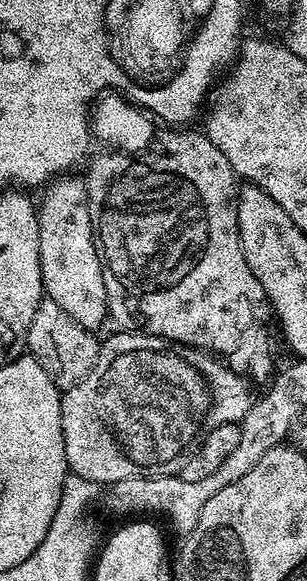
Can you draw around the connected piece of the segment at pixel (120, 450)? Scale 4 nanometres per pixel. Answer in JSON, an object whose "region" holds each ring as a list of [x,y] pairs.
{"region":[[[126,330],[116,331],[116,336],[111,336],[108,340],[104,339],[99,345],[99,353],[97,354],[97,362],[93,366],[93,370],[89,370],[89,374],[85,374],[85,378],[81,378],[81,382],[77,382],[71,388],[66,389],[61,396],[61,430],[63,431],[63,437],[65,438],[65,458],[67,459],[68,469],[74,475],[81,478],[89,478],[96,486],[110,486],[121,482],[122,480],[128,480],[134,476],[169,476],[178,473],[182,468],[184,460],[187,459],[189,453],[196,447],[197,441],[204,435],[205,430],[210,430],[221,426],[222,424],[238,424],[239,421],[245,418],[245,414],[250,410],[253,403],[253,395],[251,396],[252,385],[249,383],[248,377],[238,373],[234,368],[228,368],[226,363],[222,359],[216,358],[211,354],[204,354],[200,349],[188,348],[185,344],[175,344],[171,340],[163,340],[160,336],[149,336],[146,332],[129,332]]]}

